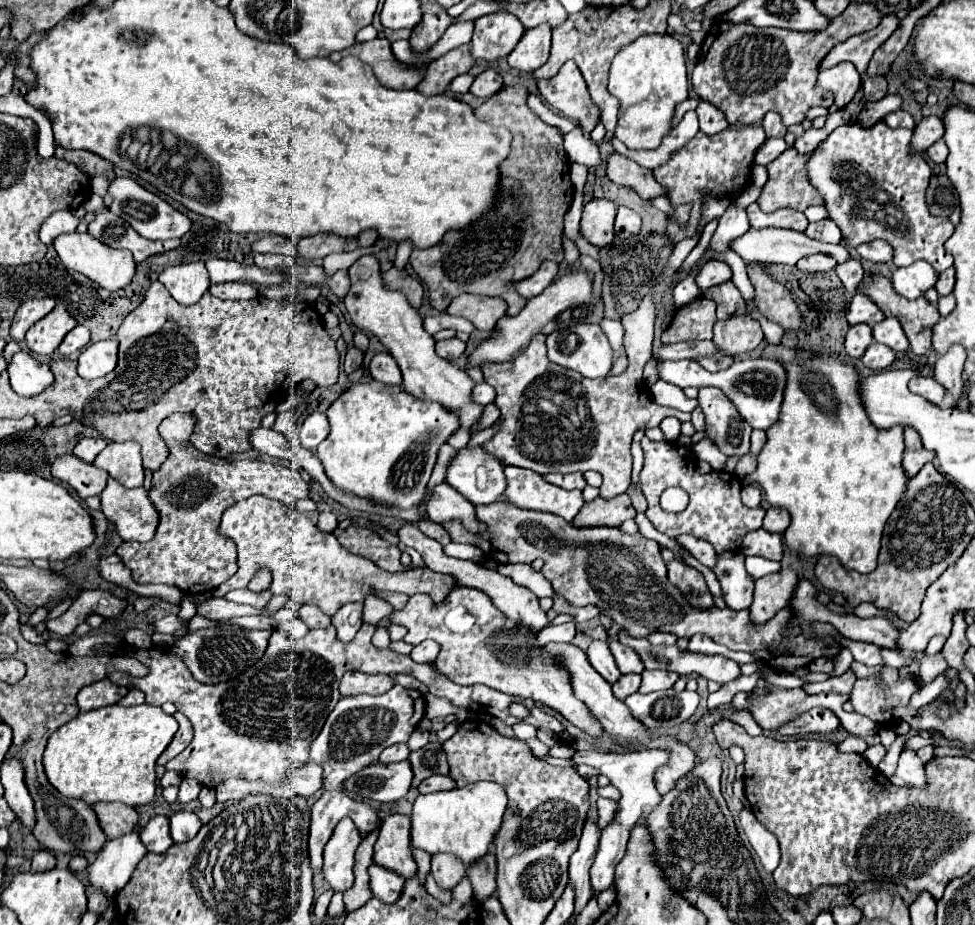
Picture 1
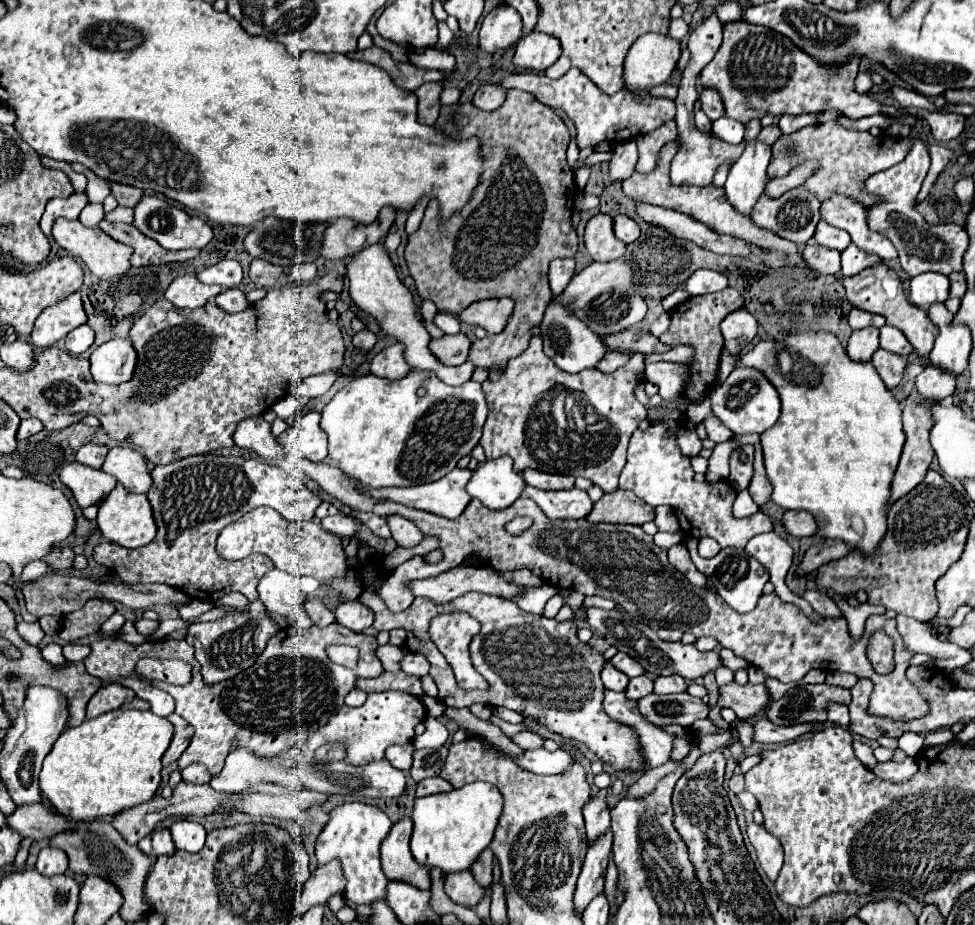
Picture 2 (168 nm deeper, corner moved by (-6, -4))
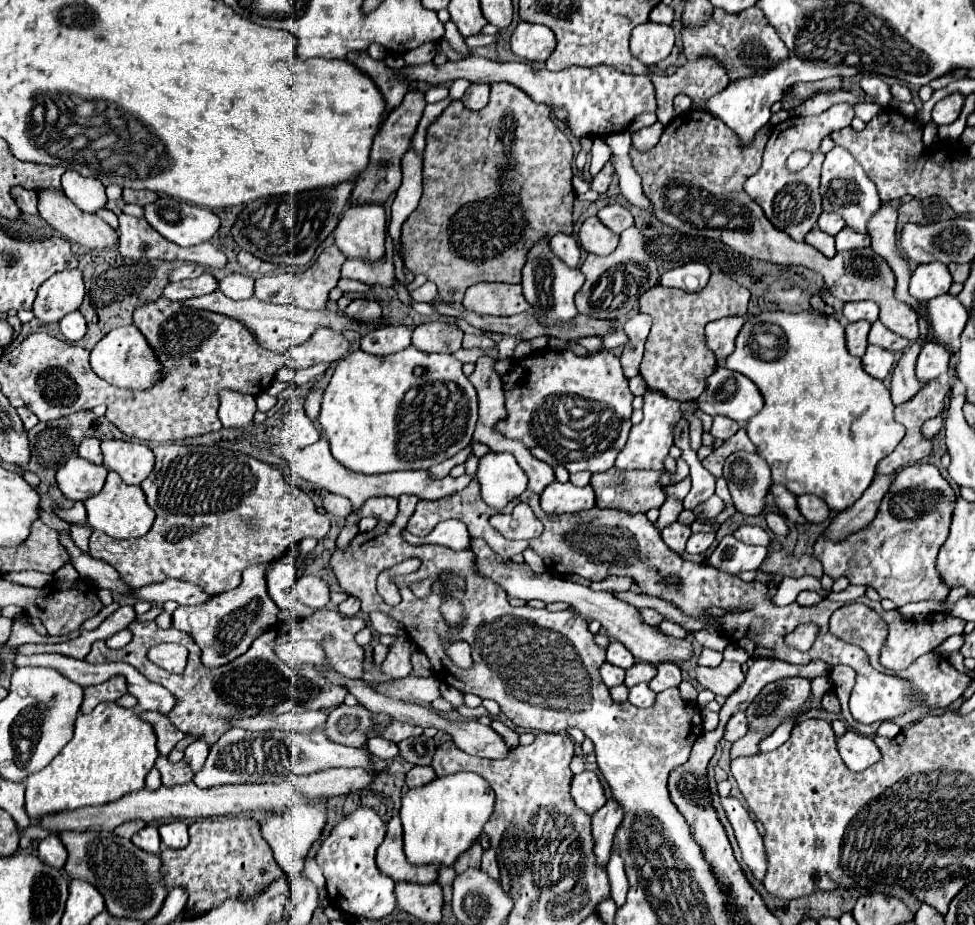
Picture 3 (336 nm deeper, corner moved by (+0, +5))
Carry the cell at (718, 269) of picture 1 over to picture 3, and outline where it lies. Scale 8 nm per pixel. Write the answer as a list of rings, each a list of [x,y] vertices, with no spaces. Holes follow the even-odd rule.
[[[686,263],[678,269],[672,269],[668,273],[664,273],[660,277],[660,285],[662,287],[676,287],[676,289],[684,289],[684,291],[700,291],[706,287],[710,279],[710,269],[704,263]]]

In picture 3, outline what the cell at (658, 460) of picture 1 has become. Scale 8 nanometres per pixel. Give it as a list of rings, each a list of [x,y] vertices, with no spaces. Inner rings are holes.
[[[646,389],[644,393],[644,419],[630,429],[628,441],[624,449],[616,457],[616,469],[620,471],[634,471],[634,469],[648,469],[660,473],[660,485],[672,485],[670,473],[666,473],[664,461],[668,457],[670,447],[674,445],[674,425],[682,419],[680,413],[680,401],[674,401],[662,393],[656,393],[656,389]]]

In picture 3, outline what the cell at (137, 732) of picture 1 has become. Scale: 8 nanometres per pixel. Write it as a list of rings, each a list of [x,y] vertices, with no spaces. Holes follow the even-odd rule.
[[[100,703],[90,713],[78,713],[74,737],[60,749],[50,765],[26,779],[26,811],[36,825],[36,819],[48,813],[102,805],[140,791],[158,755],[154,727],[148,721],[142,721],[134,709]]]

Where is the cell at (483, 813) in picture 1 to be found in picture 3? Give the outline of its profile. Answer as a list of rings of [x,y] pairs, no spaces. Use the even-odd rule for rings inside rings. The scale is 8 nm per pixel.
[[[454,773],[448,777],[438,777],[432,783],[410,789],[402,797],[400,819],[404,827],[404,853],[412,865],[454,865],[456,859],[478,839],[484,823],[490,819],[494,811],[494,791],[488,781],[476,773]]]

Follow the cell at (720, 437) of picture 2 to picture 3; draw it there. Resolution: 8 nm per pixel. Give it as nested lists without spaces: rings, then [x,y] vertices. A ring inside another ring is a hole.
[[[714,417],[712,421],[712,429],[710,429],[710,435],[716,437],[716,439],[728,439],[732,437],[736,431],[740,429],[740,423],[728,419],[728,417]]]

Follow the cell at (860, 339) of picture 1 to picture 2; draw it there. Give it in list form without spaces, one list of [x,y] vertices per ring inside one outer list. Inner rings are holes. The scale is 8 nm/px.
[[[872,326],[852,332],[846,346],[848,356],[856,362],[868,362],[876,350],[878,350],[878,330]]]

